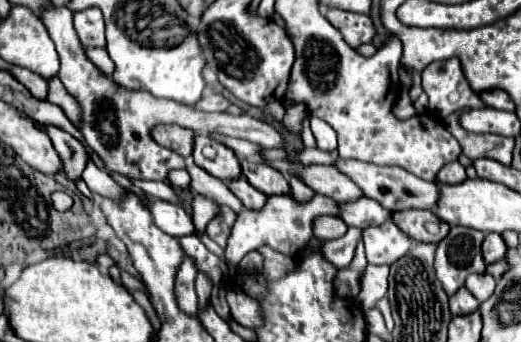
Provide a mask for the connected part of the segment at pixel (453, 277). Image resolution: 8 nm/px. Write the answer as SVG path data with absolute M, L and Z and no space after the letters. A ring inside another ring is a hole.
M451 227L449 235L437 245L435 271L443 291L451 297L471 273L485 273L481 255L483 233L469 227Z

